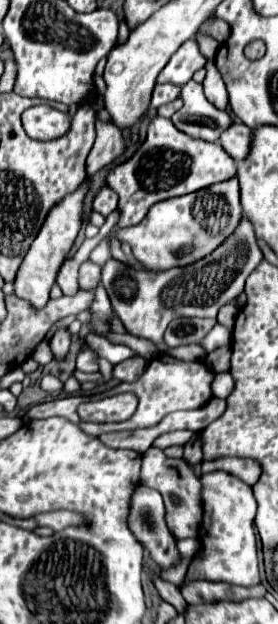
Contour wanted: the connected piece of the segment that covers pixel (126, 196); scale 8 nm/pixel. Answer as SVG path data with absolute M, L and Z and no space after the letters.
M159 116L153 118L149 122L147 136L145 136L143 144L137 148L137 152L129 160L125 160L125 162L117 164L113 170L109 170L109 174L105 178L107 186L119 196L119 204L117 204L119 222L109 232L109 248L111 248L113 258L117 258L119 262L123 262L129 267L139 266L134 258L121 252L121 242L117 238L119 230L139 224L147 216L149 208L157 202L173 198L173 196L197 192L215 182L229 180L231 176L235 176L235 172L237 172L235 160L217 142L205 142L205 140L191 138L191 136L183 134L181 130L177 130L171 120L159 118Z

